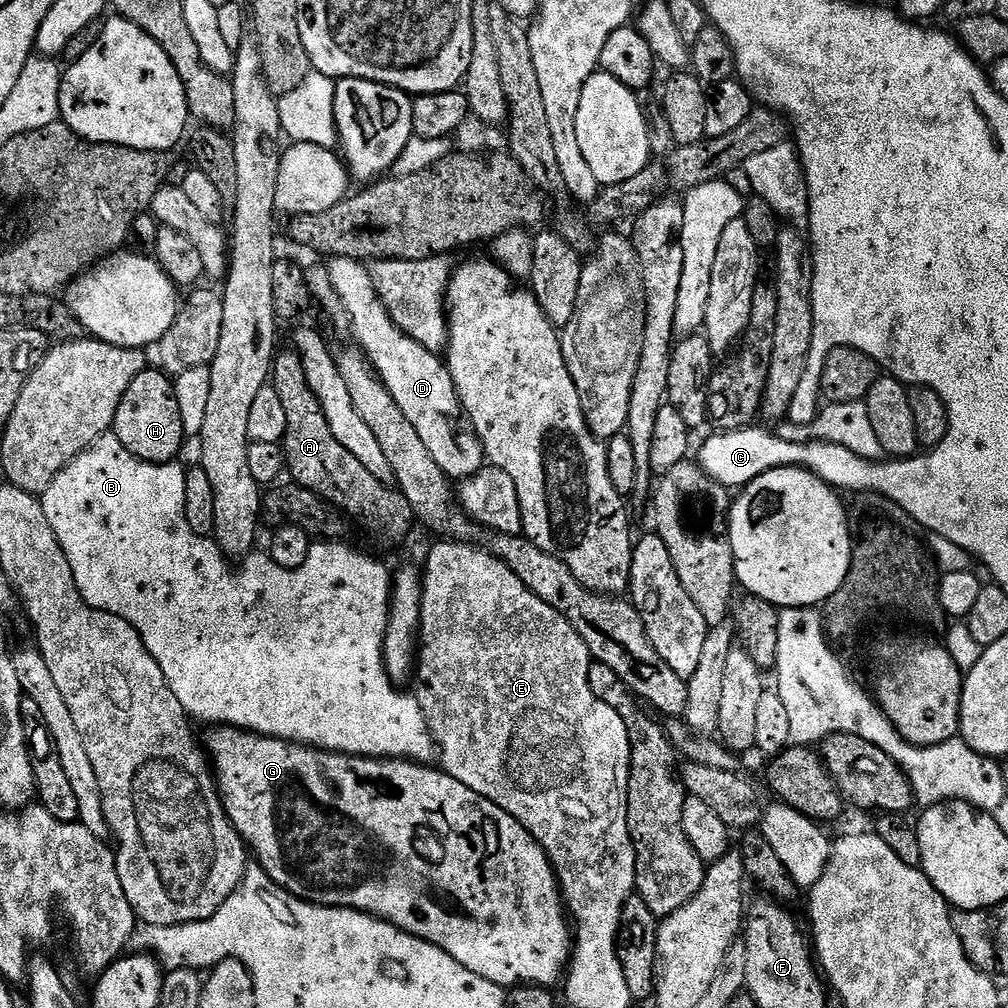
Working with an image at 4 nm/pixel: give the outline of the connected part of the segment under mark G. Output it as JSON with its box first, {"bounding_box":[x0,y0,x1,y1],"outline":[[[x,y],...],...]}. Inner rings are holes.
{"bounding_box":[207,726,574,990],"outline":[[[216,726],[208,736],[207,755],[214,769],[214,784],[220,788],[220,800],[224,803],[223,815],[232,823],[236,835],[244,841],[247,851],[256,855],[255,863],[261,873],[277,884],[289,897],[297,896],[300,902],[307,902],[322,908],[353,908],[368,916],[376,916],[402,932],[409,932],[419,940],[433,944],[461,964],[478,978],[499,984],[505,990],[517,986],[552,986],[565,975],[566,965],[574,947],[574,932],[569,917],[562,907],[556,874],[552,863],[540,849],[540,844],[510,814],[498,806],[483,800],[474,790],[462,786],[442,770],[425,766],[403,758],[373,758],[370,756],[343,756],[341,752],[326,752],[294,744],[287,740],[275,740],[272,736],[258,736],[231,726]]]}

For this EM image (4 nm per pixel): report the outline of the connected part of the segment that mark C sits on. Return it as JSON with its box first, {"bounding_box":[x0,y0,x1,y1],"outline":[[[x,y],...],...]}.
{"bounding_box":[696,426,896,494],"outline":[[[749,426],[734,432],[719,431],[708,437],[702,444],[696,462],[708,477],[718,481],[720,485],[734,490],[749,484],[754,478],[760,477],[762,473],[778,468],[805,468],[808,472],[814,473],[820,480],[826,481],[835,489],[846,491],[852,494],[852,480],[864,480],[864,472],[888,472],[888,468],[896,468],[892,460],[866,460],[846,450],[845,447],[834,443],[822,443],[821,440],[812,440],[810,443],[785,442],[773,433],[766,433],[756,430],[756,427]]]}

